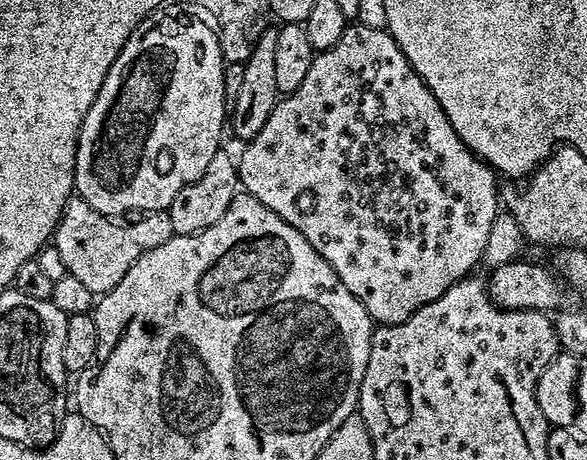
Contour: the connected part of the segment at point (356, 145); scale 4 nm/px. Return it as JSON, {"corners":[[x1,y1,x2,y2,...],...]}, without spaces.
{"corners":[[358,22,348,23,347,29,334,46,318,53,309,66,309,74,305,74,305,82,297,86,295,92,286,93,275,101,275,108,269,114,265,126,261,126,258,134,246,145,247,148,237,160,239,179,246,195,255,196,269,210,273,210,289,226,293,226,309,243,331,263,331,268,345,282,345,286,365,306,372,321,380,325,400,324,408,320,419,309,419,266,431,266,431,260,447,260,455,258,455,277,462,280,472,271,475,263,483,260,485,241,489,238,489,226,493,226,493,218,497,215,495,208,496,173,490,164,479,159,468,148,467,143,456,134,449,118,444,112,436,111,435,116,387,116,387,108,395,112,402,102,399,84,403,88,411,87,415,92,423,92,425,85,412,68,405,54,395,45,390,32,380,28,370,28]]}

